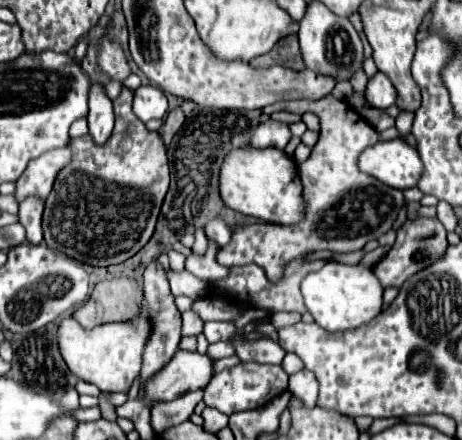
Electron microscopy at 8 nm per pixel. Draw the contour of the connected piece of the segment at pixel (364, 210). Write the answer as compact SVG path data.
M328 94L320 100L284 100L264 108L266 114L278 110L288 110L294 114L312 112L322 124L318 144L312 148L310 158L298 166L306 204L304 216L294 226L280 226L272 222L236 226L232 230L232 244L226 244L218 252L220 264L244 266L254 262L264 268L268 280L272 282L280 280L284 268L306 252L330 250L344 254L360 250L368 240L378 240L392 228L394 220L398 218L398 210L404 204L400 190L390 188L356 168L360 152L380 142L380 136L348 102Z

